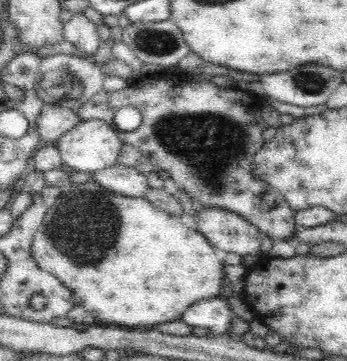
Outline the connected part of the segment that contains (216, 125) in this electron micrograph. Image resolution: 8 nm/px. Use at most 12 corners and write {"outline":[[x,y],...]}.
{"outline":[[184,72],[76,110],[116,130],[200,208],[272,240],[296,214],[253,174],[264,98]]}

